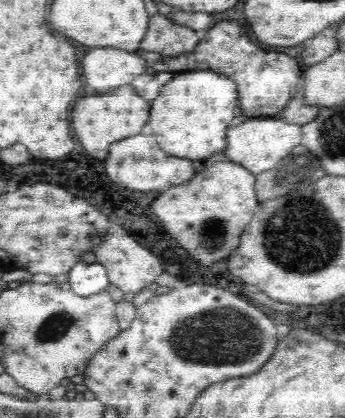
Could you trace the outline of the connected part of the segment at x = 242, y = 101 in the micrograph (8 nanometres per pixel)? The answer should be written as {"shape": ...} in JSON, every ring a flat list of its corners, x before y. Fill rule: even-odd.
{"shape":[[237,21,215,23,215,27,211,27,207,35,189,53,186,53,185,57,187,57,187,69,209,67,233,77,237,83,239,113,248,117,278,116,293,97,300,95,302,81,297,62,281,51,263,51,261,47,257,47,247,39,247,35,243,33],[293,85,297,87,295,93,291,93]]}

